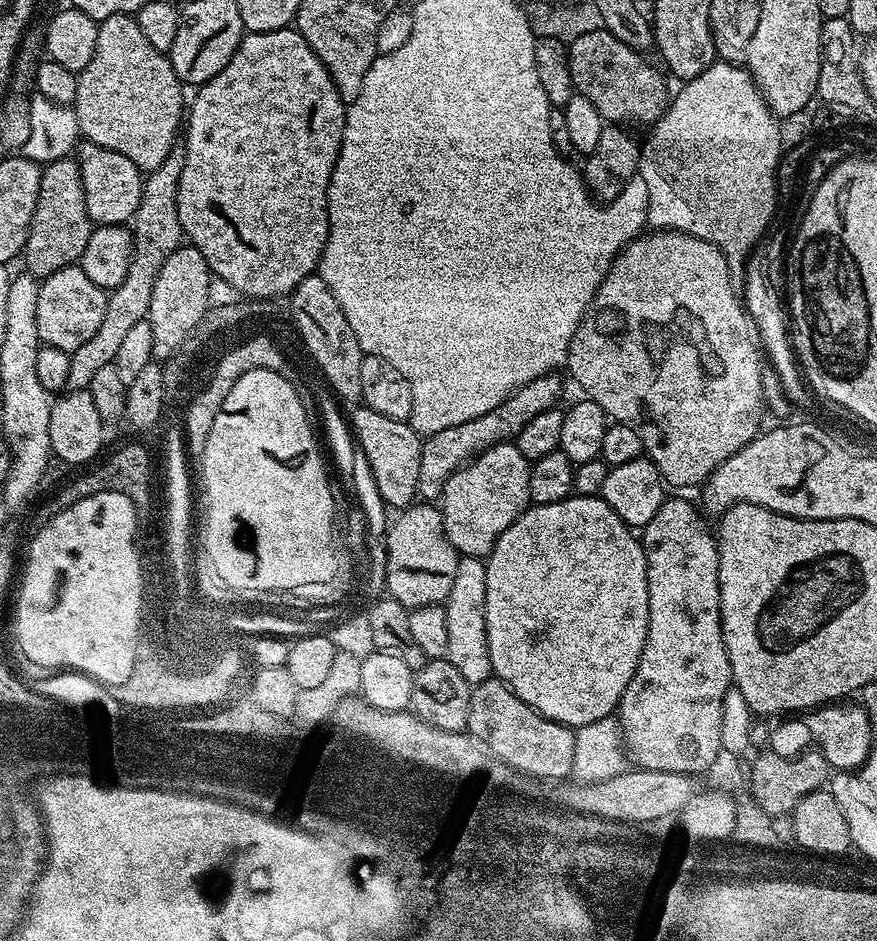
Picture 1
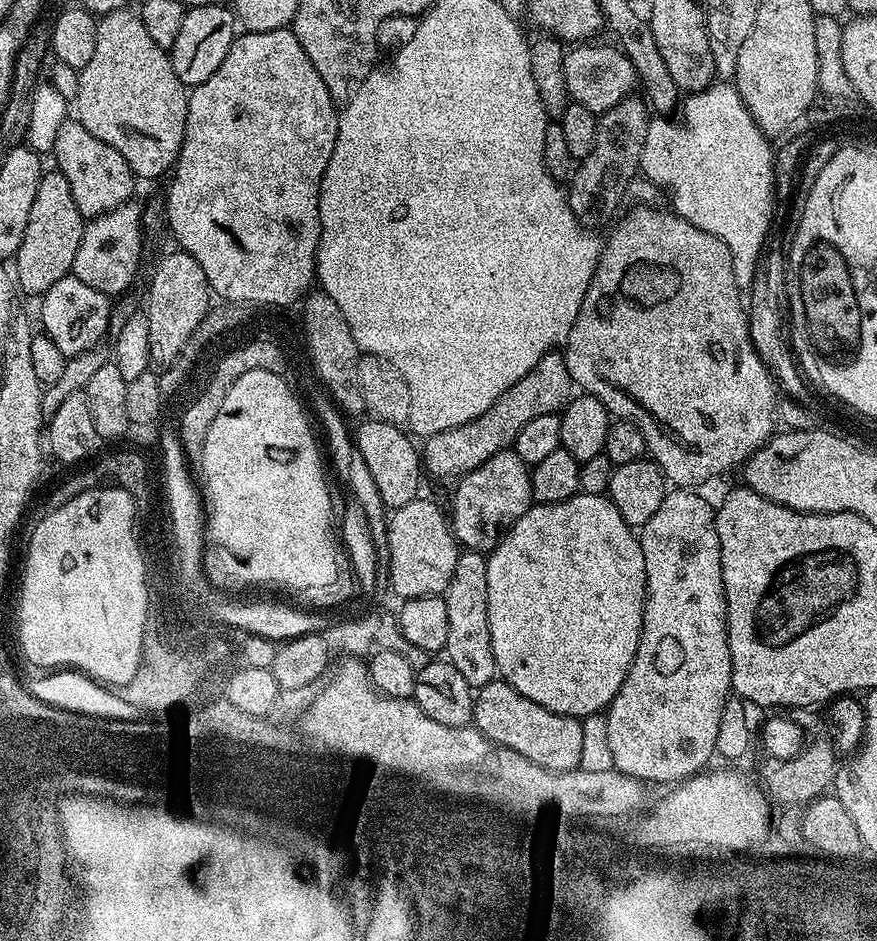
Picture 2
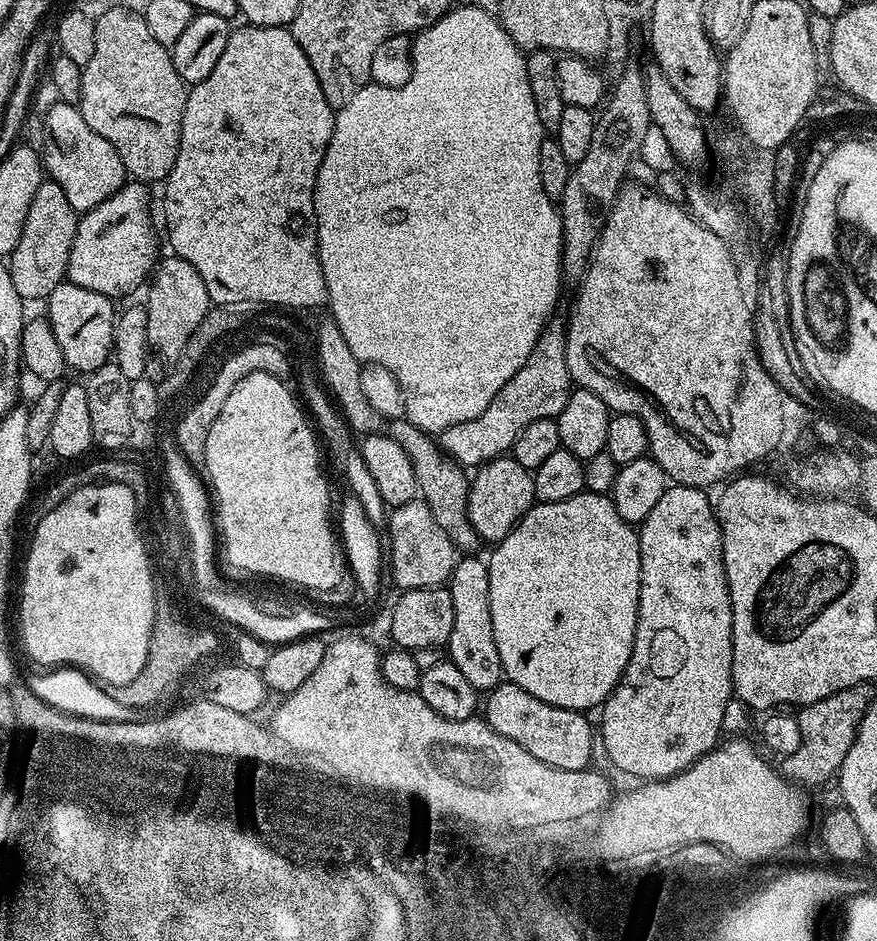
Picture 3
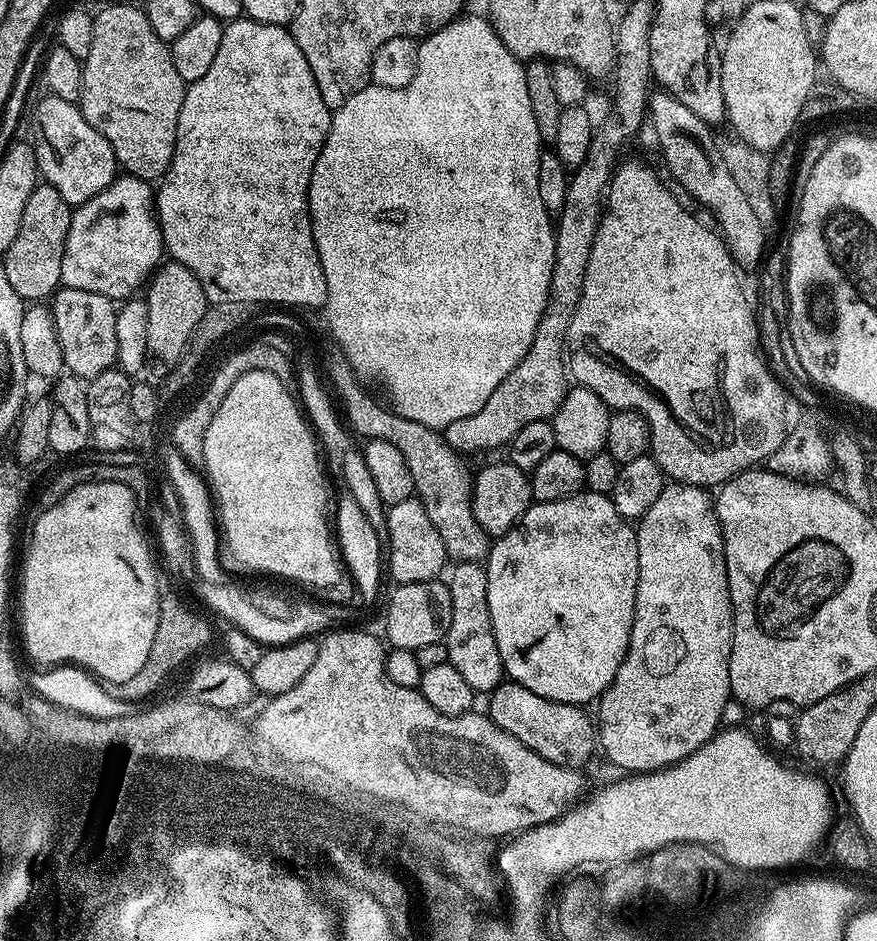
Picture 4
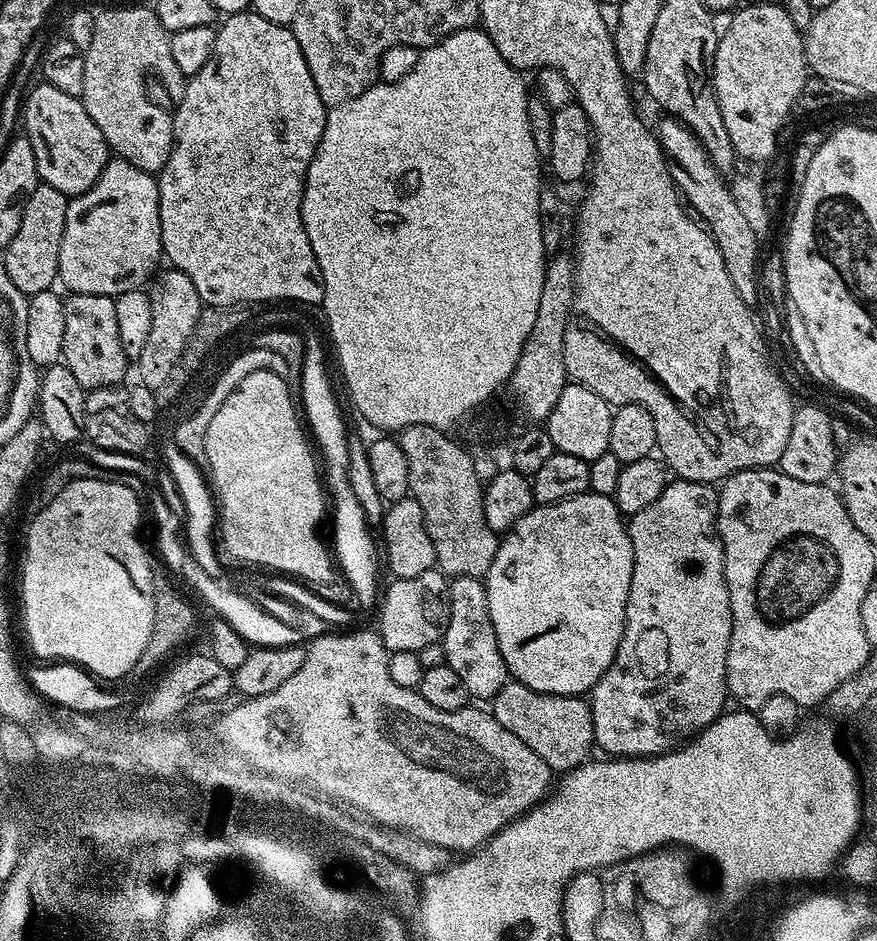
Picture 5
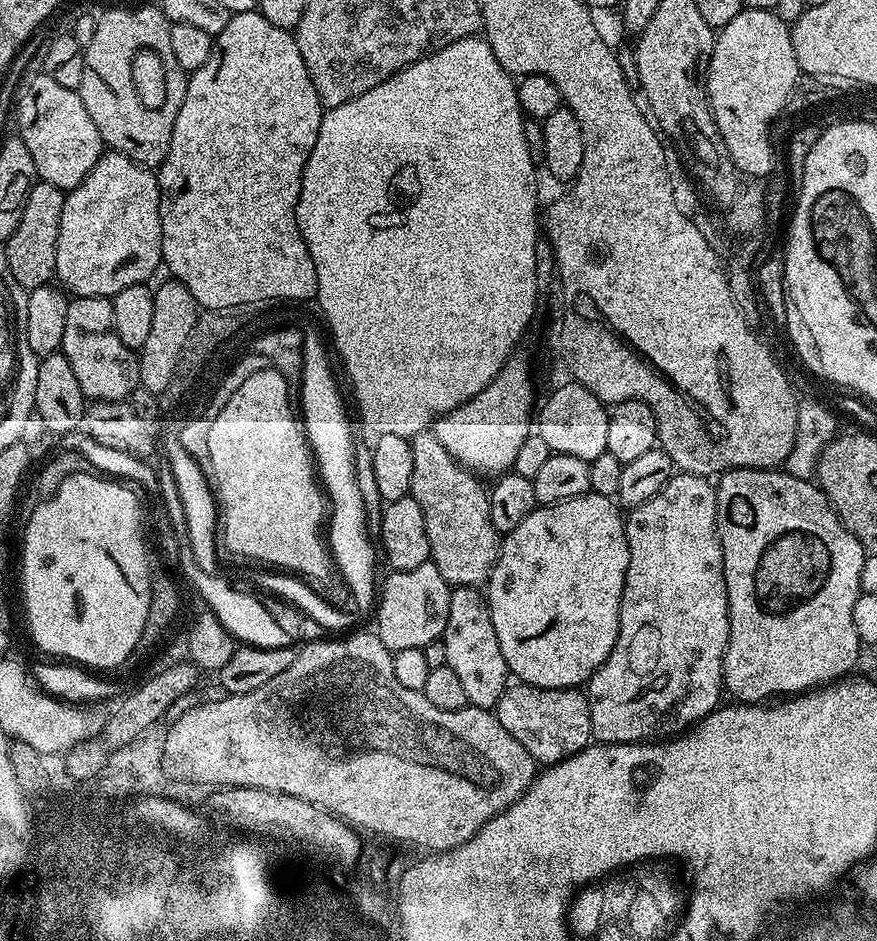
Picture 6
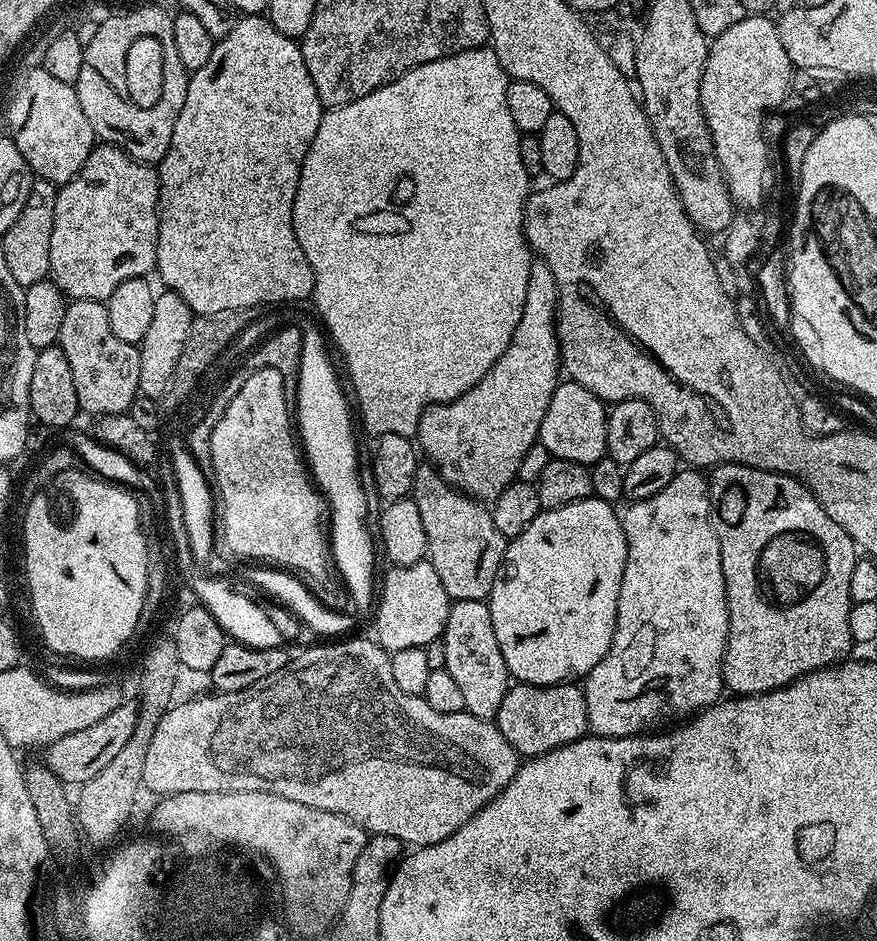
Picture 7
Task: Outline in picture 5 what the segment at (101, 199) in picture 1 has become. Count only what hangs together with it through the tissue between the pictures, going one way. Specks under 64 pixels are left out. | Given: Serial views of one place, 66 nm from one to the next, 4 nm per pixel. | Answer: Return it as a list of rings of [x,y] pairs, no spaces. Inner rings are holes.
[[[43,82],[37,84],[37,88],[34,90],[32,88],[23,101],[22,132],[27,136],[30,146],[34,146],[34,162],[38,166],[40,180],[54,186],[54,190],[62,190],[64,196],[69,198],[80,196],[86,190],[90,190],[90,186],[94,186],[94,182],[98,182],[98,176],[107,166],[110,159],[108,143],[106,138],[102,138],[102,130],[98,130],[98,126],[94,126],[94,118],[90,118],[90,114],[86,114],[84,103],[78,96],[71,96]]]

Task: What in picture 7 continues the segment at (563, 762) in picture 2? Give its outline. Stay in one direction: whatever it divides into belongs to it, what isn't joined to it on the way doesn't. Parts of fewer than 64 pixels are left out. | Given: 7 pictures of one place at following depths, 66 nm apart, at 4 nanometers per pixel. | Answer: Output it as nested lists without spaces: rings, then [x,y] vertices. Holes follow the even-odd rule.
[[[576,682],[563,684],[513,683],[509,687],[506,698],[502,698],[502,706],[498,706],[498,714],[494,723],[498,726],[498,730],[502,730],[502,738],[506,738],[506,742],[510,742],[510,746],[514,746],[514,750],[524,758],[541,756],[550,750],[561,748],[563,744],[581,740],[589,731],[583,687]]]

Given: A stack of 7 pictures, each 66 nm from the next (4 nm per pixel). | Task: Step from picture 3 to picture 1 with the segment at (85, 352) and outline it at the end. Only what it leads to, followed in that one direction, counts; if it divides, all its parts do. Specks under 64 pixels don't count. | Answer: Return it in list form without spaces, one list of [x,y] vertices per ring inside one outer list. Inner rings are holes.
[[[78,266],[63,268],[43,277],[38,294],[37,322],[41,341],[49,348],[71,354],[85,342],[90,342],[106,314],[108,292],[94,286]]]

